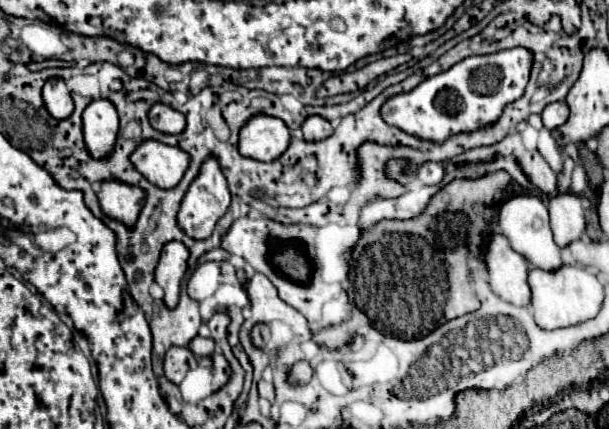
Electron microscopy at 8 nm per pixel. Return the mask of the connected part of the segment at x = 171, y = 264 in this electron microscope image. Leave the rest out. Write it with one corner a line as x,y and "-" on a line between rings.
169,241
167,245
163,245
161,259
155,269
155,281
163,287
165,291
163,301
171,309
179,301
179,285
187,269
187,259
189,259
187,247
181,241

